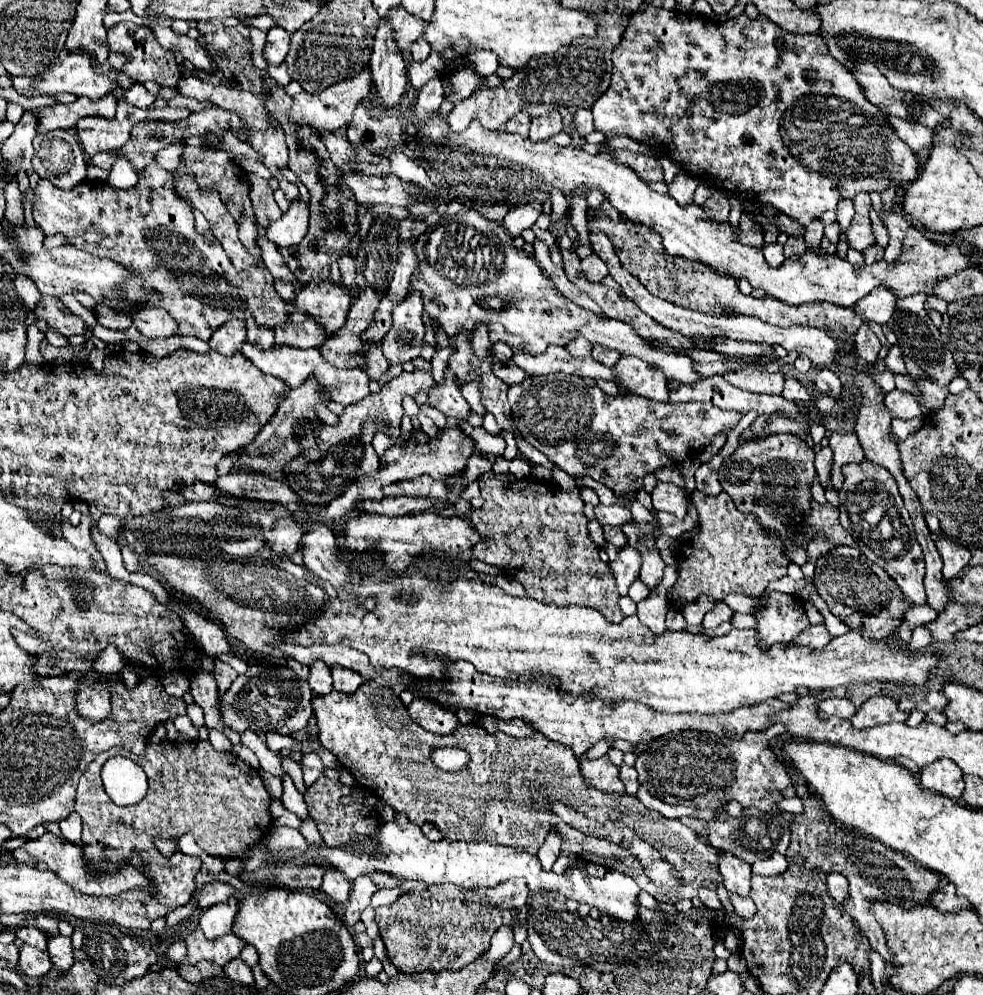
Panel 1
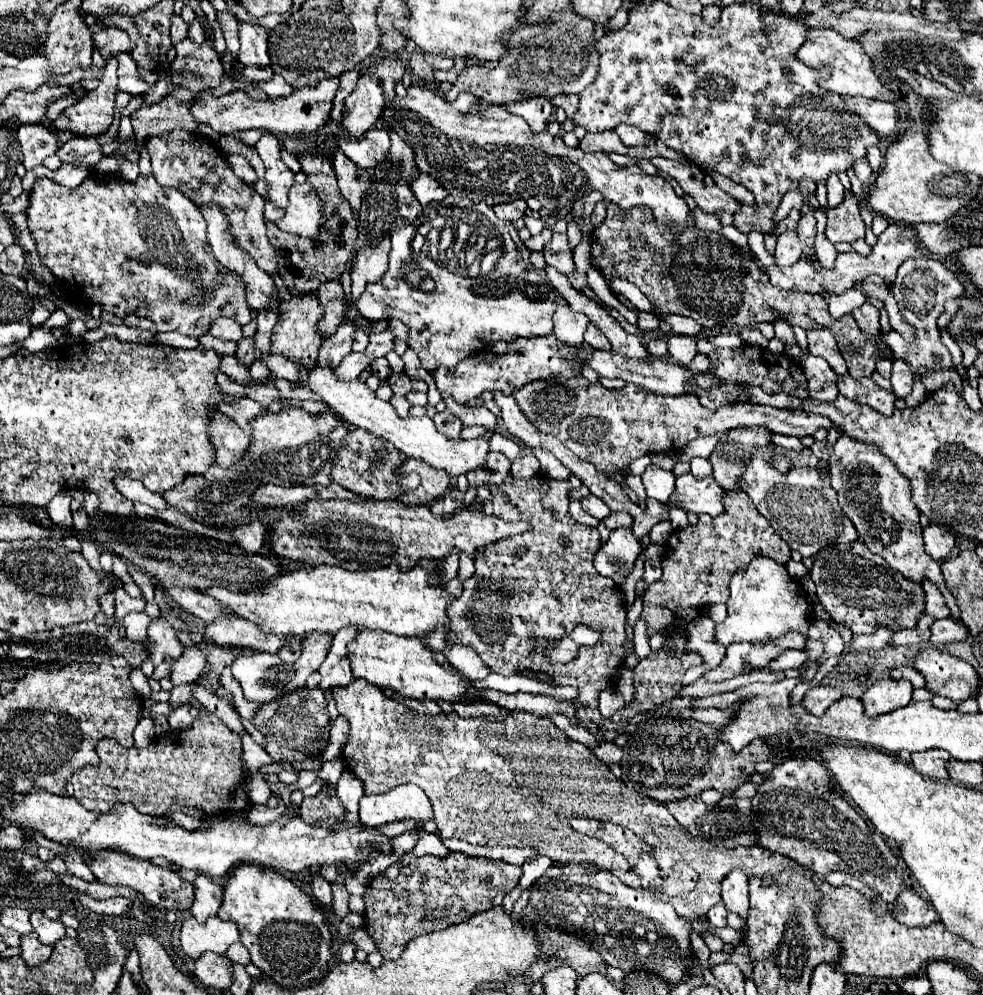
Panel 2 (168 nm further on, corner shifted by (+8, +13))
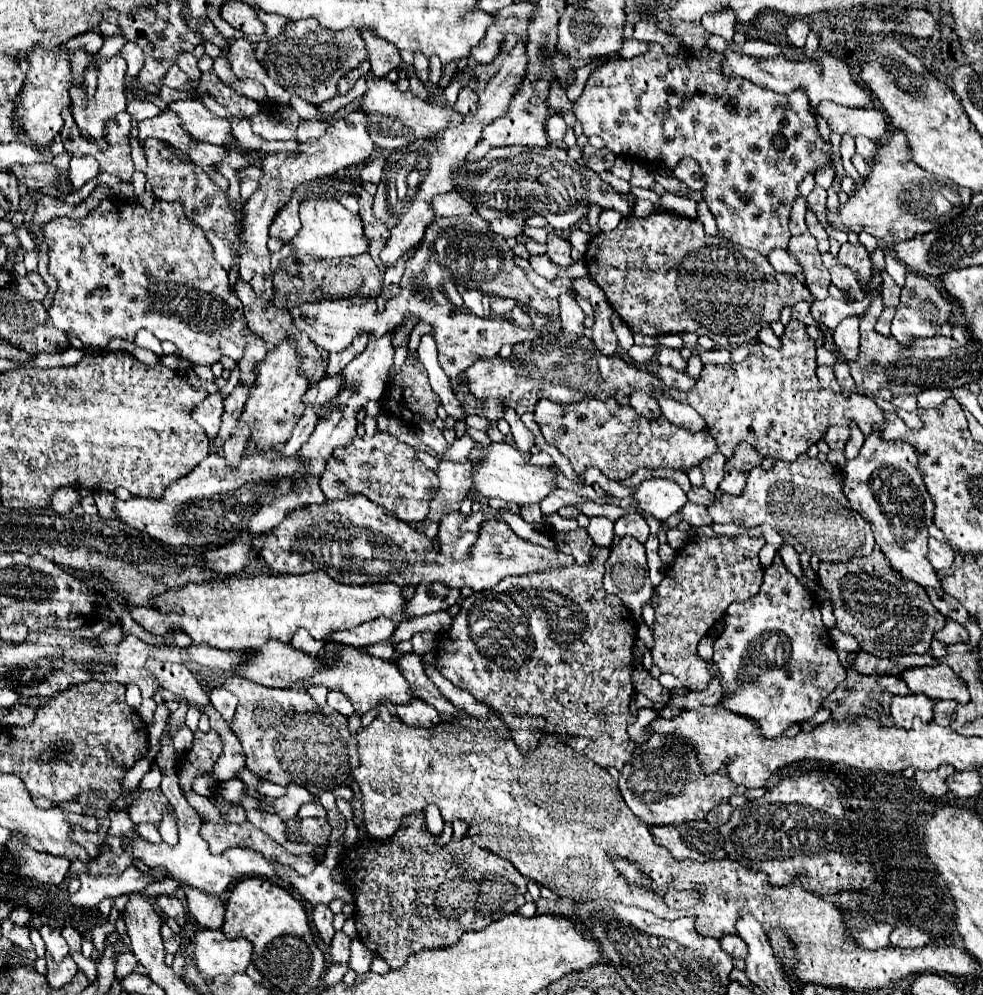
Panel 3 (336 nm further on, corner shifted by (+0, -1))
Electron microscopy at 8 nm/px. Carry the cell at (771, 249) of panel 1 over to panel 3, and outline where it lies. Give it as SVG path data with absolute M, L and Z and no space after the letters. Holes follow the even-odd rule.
M774 250L774 254L768 256L770 264L774 266L776 272L786 272L786 274L796 274L800 272L800 266L794 256L790 256L786 250Z

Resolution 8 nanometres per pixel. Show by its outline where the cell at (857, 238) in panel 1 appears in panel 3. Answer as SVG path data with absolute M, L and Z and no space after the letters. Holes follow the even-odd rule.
M846 242L842 244L840 252L838 252L838 262L848 266L860 284L864 282L870 282L870 272L872 272L872 262L870 262L870 252L860 244L852 244L852 242Z

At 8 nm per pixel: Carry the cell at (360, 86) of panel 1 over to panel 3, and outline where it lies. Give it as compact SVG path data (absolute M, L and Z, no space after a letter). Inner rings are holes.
M176 100L168 108L180 116L184 130L190 132L194 138L216 146L224 146L224 148L228 148L234 142L230 122L226 118L218 118L200 102Z

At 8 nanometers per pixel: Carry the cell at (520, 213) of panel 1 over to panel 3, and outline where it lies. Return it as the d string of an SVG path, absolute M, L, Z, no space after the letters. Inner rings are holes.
M498 218L490 222L490 230L502 238L516 238L524 234L526 220L524 218Z

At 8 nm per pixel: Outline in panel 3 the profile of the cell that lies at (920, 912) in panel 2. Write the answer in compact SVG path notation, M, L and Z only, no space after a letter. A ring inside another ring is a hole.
M896 926L890 936L890 944L900 948L918 948L930 944L930 936L918 926Z

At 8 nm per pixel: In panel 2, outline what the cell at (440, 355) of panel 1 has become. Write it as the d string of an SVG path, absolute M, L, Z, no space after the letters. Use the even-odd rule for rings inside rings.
M448 196L446 200L426 206L418 216L418 224L398 228L392 236L390 266L382 280L376 284L366 284L364 294L358 300L346 300L344 312L348 314L354 306L368 322L378 322L384 318L398 318L408 326L406 344L418 354L422 366L432 372L440 366L452 370L458 360L474 354L478 342L498 342L514 340L518 336L544 336L552 332L552 317L558 304L566 300L550 290L540 300L532 300L522 290L510 290L504 296L480 294L480 278L470 276L470 266L474 260L488 254L486 248L472 248L474 240L484 234L488 242L496 238L518 238L514 226L494 220L492 210L484 210L484 204L474 204L466 198ZM480 220L480 222L478 222ZM428 228L428 230L424 230ZM414 232L422 236L422 242L414 242ZM444 238L444 240L442 240ZM442 240L442 244L440 244ZM414 244L424 244L416 246ZM416 250L416 258L414 258ZM436 264L446 264L436 268ZM430 276L436 284L432 292L422 292L418 284Z

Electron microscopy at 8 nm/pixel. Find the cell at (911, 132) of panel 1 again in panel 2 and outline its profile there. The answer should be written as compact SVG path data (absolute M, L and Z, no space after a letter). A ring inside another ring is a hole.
M842 96L848 112L858 114L878 136L892 138L898 134L898 110L892 102L880 102L870 98Z

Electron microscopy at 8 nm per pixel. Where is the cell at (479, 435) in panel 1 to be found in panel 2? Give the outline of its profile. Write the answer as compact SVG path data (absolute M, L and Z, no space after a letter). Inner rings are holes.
M444 398L444 404L448 406L448 410L458 416L462 420L464 426L486 426L488 430L494 430L496 426L496 418L494 414L484 408L484 406L466 406L466 404L458 404L454 398Z

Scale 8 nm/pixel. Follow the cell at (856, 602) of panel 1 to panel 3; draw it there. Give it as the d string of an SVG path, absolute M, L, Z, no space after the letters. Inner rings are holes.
M876 546L870 556L846 562L822 562L818 582L828 592L836 616L836 628L858 640L860 650L878 658L900 654L926 654L934 632L944 626L944 616L932 606L922 586L904 578L886 562Z

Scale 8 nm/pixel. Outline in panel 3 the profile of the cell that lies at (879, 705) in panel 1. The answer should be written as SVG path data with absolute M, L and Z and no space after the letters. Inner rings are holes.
M908 694L908 696L894 696L890 704L890 716L900 728L912 728L912 720L920 718L922 722L932 720L932 706L934 700L926 698L926 694Z

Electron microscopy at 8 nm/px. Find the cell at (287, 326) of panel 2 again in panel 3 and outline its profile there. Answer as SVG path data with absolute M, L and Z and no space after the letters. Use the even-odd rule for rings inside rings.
M286 338L286 342L280 342L280 346L276 346L274 350L270 350L264 362L258 364L256 388L250 392L246 408L240 416L240 424L246 422L256 424L248 440L256 442L258 448L276 448L278 444L284 444L290 438L298 418L302 418L302 412L306 408L302 396L306 394L310 382L306 376L300 374L298 366L300 366L300 358L290 338Z

